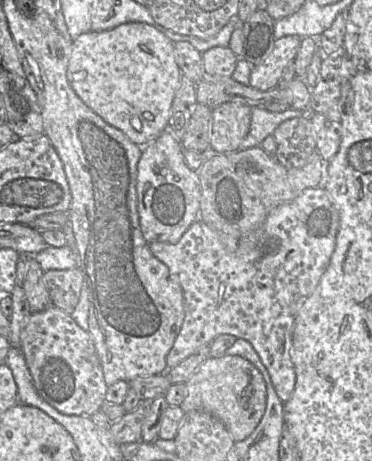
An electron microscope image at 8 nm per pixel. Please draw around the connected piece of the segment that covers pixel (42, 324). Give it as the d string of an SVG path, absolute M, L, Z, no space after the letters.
M56 306L31 314L20 334L20 349L30 371L34 387L39 396L62 414L91 416L106 402L108 386L92 338L72 317Z

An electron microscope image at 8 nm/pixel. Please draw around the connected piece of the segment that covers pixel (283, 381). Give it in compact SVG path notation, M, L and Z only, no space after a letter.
M324 187L305 189L295 199L272 210L265 221L240 239L218 234L200 219L193 222L175 244L149 243L152 254L164 263L179 282L185 307L185 318L179 334L169 351L168 369L194 353L199 347L211 344L222 334L230 334L251 343L266 367L280 400L289 401L296 385L292 359L293 332L302 303L313 293L324 274L339 230L339 213Z

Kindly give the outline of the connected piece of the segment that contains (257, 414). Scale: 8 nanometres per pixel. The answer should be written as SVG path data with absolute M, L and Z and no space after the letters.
M239 355L209 357L185 383L186 393L181 409L187 413L203 410L218 418L226 426L233 440L243 441L260 423L267 404L267 388L260 371Z

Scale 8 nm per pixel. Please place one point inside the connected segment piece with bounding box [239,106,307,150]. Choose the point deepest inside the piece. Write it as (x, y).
(263, 122)

